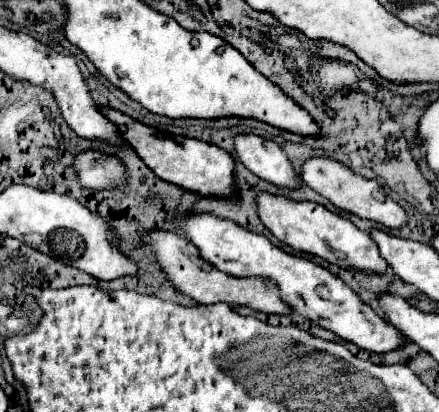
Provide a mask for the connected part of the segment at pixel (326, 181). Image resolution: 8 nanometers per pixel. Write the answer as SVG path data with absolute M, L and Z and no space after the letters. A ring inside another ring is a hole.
M312 156L308 160L304 160L300 176L304 180L306 186L310 186L312 190L316 190L320 196L328 198L336 208L352 212L360 218L378 222L386 228L400 228L406 224L406 212L402 210L402 206L398 202L394 202L378 184L378 180L368 180L362 178L360 174L354 174L348 166L344 166L342 162L328 158L328 156Z

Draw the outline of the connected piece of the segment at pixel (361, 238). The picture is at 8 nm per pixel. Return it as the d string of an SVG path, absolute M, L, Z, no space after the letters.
M260 192L256 196L258 216L264 222L264 226L280 238L284 244L292 246L294 250L308 252L314 256L320 256L332 264L348 266L348 268L360 268L370 272L386 272L386 262L382 260L378 246L370 240L370 236L362 230L358 230L350 220L326 210L322 204L310 202L310 200L290 200L286 196L276 196L268 192Z

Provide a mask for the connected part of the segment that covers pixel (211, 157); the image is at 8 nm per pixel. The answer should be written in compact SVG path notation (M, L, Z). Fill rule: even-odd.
M104 106L104 114L108 116L108 120L112 120L112 124L116 124L120 136L136 150L136 154L144 160L144 164L152 172L156 172L158 178L172 182L184 190L202 194L202 196L230 196L234 192L234 188L232 188L234 160L222 148L196 140L196 138L186 138L186 136L158 138L156 128L140 124L140 122L132 120L130 116L126 116L118 110L112 110L108 106Z

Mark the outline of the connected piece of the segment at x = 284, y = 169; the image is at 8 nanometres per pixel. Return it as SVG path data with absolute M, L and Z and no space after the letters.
M236 134L234 150L240 162L258 178L276 186L296 186L296 176L286 154L272 140L264 140L256 134Z

